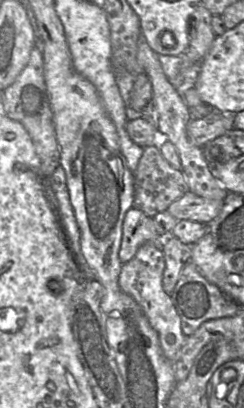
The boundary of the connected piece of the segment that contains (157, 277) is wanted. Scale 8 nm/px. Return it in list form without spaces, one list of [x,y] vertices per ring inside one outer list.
[[[147,242],[138,249],[130,261],[122,264],[118,283],[121,290],[130,295],[141,307],[149,324],[158,333],[160,346],[165,357],[171,362],[175,362],[185,335],[182,333],[181,320],[170,295],[163,289],[164,268],[165,260],[161,245]]]

